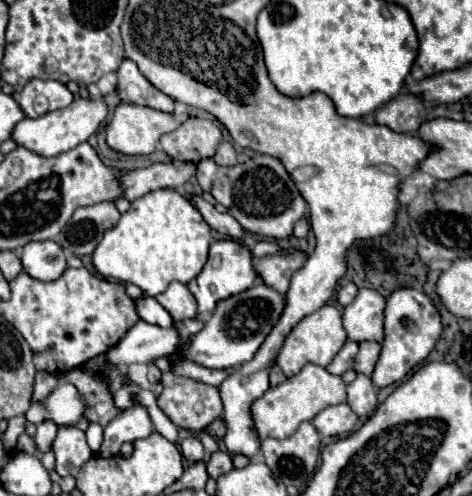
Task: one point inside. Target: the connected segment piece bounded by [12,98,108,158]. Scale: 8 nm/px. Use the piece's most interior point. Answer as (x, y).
(59, 131)

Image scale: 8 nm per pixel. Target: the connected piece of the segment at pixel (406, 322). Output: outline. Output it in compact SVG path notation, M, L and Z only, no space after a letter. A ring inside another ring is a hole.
M400 288L390 294L386 302L386 324L384 324L384 344L380 352L380 360L374 368L374 374L370 376L372 384L376 388L390 386L394 382L400 382L412 368L416 368L436 346L436 340L442 332L440 314L434 306L434 302L420 290L414 288Z

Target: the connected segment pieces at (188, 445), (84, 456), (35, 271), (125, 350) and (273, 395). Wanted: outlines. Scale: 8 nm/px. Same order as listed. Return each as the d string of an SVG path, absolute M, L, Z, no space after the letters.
M186 436L180 442L180 450L188 462L200 462L204 458L204 448L202 448L200 440L194 436Z
M60 426L54 440L56 472L60 476L76 476L86 460L90 460L92 450L86 444L86 436L76 426Z
M52 240L28 242L28 246L22 248L20 260L26 274L44 282L60 278L60 274L66 270L64 250Z
M138 320L136 326L132 326L126 336L106 352L106 356L112 366L128 366L134 362L148 364L162 356L172 356L178 342L180 334L174 326L164 330L160 326Z
M306 364L296 376L288 378L276 388L270 388L262 398L258 398L252 406L252 418L260 434L260 440L268 436L288 438L298 430L300 422L312 420L320 410L342 402L346 402L346 384L342 382L342 378L330 374L326 368L318 364Z

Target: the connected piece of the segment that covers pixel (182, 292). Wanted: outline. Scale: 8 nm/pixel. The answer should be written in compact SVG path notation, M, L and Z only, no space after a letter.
M172 282L166 292L158 294L156 300L170 312L170 316L180 322L196 316L196 298L190 294L188 286L182 282Z

